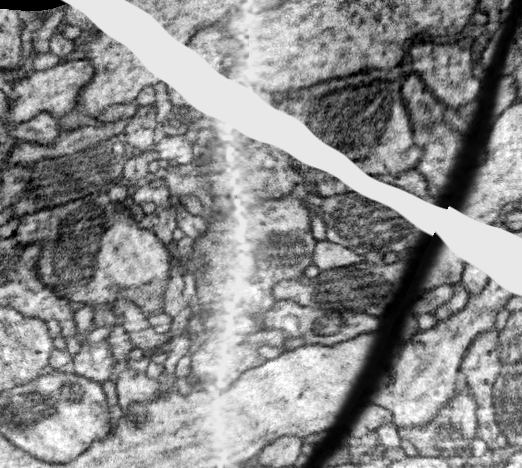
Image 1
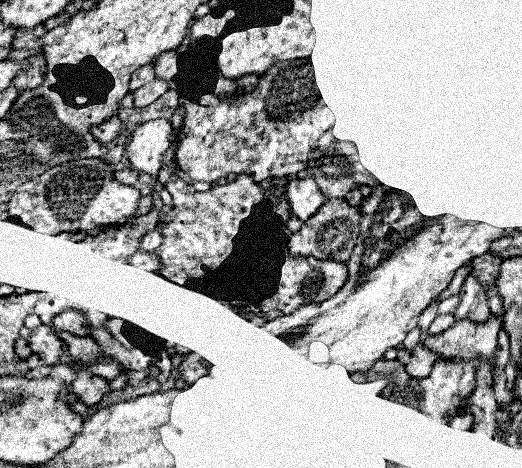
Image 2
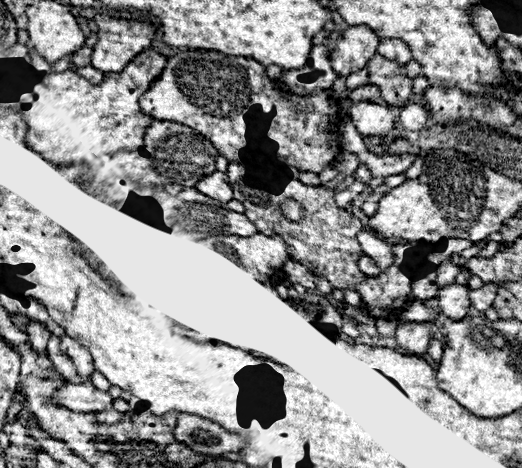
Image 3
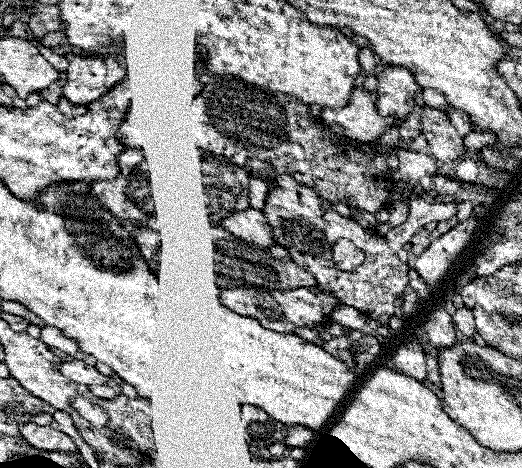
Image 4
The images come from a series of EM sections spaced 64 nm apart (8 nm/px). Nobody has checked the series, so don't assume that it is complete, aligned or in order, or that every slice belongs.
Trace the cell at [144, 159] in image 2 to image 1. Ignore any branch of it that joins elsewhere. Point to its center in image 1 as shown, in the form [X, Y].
[176, 149]

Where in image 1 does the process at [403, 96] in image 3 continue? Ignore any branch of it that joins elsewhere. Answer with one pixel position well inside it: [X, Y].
[139, 135]

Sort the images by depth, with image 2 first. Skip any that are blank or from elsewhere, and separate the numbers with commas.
2, 3, 4, 1

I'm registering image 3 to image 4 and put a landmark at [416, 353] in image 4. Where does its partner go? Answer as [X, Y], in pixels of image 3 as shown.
[416, 333]

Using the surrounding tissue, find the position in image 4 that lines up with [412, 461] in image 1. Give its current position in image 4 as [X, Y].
[47, 429]

